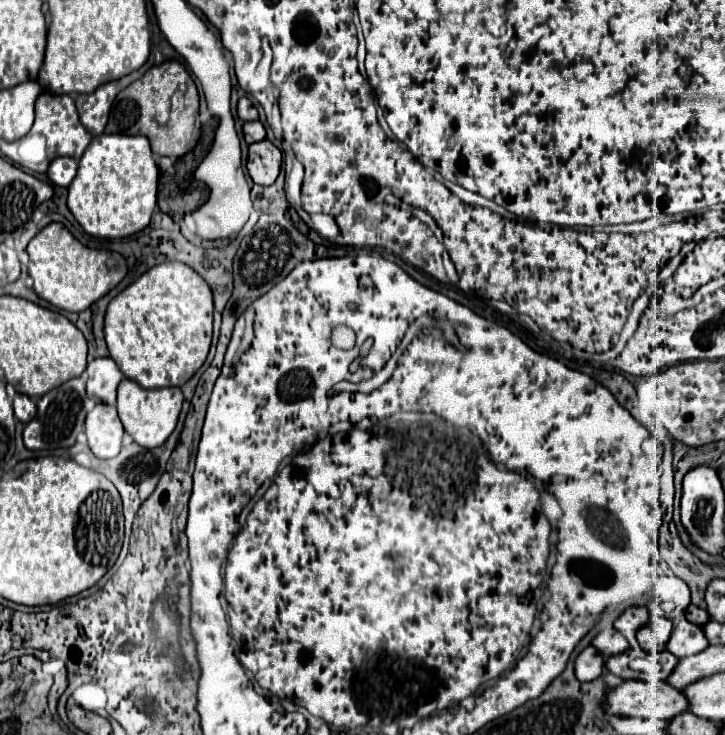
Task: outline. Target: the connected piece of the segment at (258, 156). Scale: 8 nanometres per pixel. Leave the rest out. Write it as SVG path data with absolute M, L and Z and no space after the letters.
M267 139L249 145L247 171L257 185L273 185L281 169L281 151Z

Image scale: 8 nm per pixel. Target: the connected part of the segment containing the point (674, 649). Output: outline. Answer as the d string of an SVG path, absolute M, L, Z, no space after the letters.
M679 617L679 619L675 621L673 637L669 639L667 651L681 659L681 657L689 657L689 655L701 653L707 645L709 645L709 643L707 643L707 639L705 639L701 627L689 623L685 617Z

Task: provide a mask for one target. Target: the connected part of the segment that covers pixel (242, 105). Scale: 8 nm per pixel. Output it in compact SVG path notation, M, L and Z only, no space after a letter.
M241 97L237 103L237 115L241 121L253 121L257 119L257 109L253 107L253 103L247 97Z

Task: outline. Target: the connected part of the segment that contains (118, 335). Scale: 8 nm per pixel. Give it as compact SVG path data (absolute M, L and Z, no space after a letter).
M161 263L123 289L107 307L105 341L121 373L145 389L181 387L205 363L213 333L209 285L185 263Z

